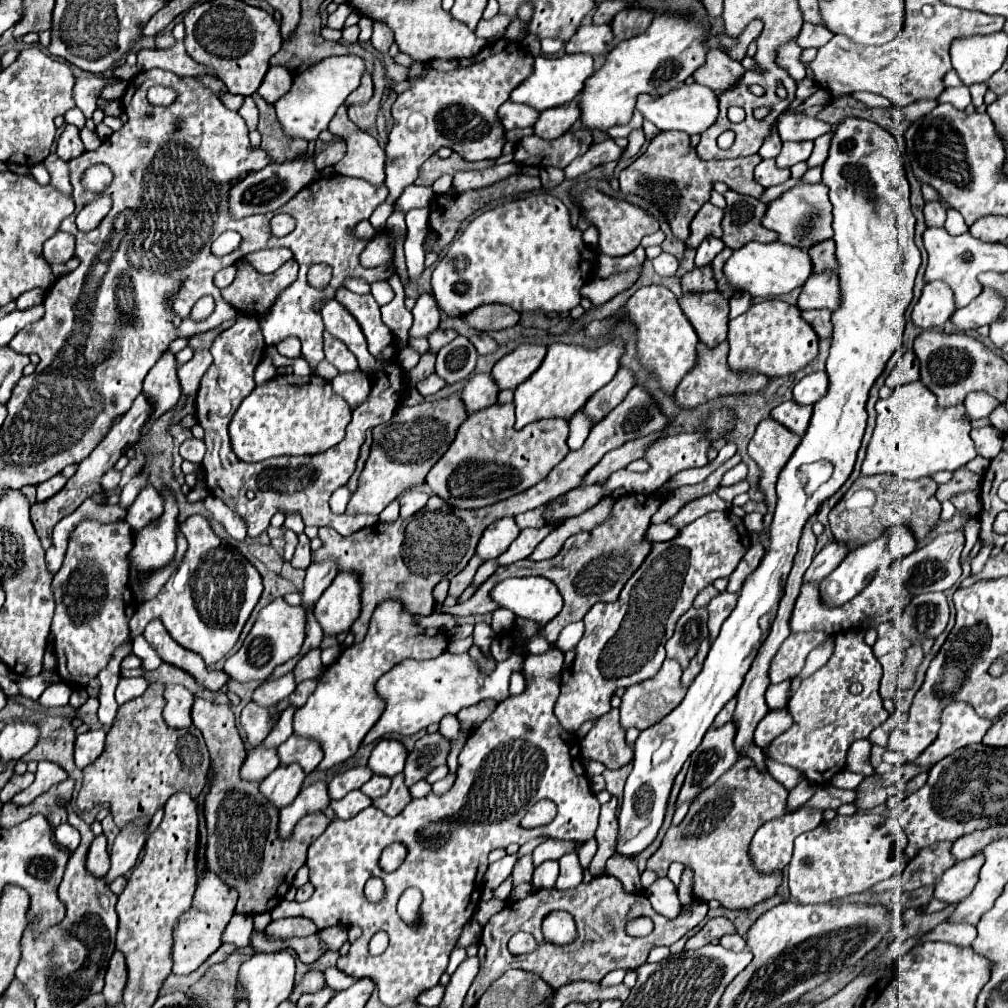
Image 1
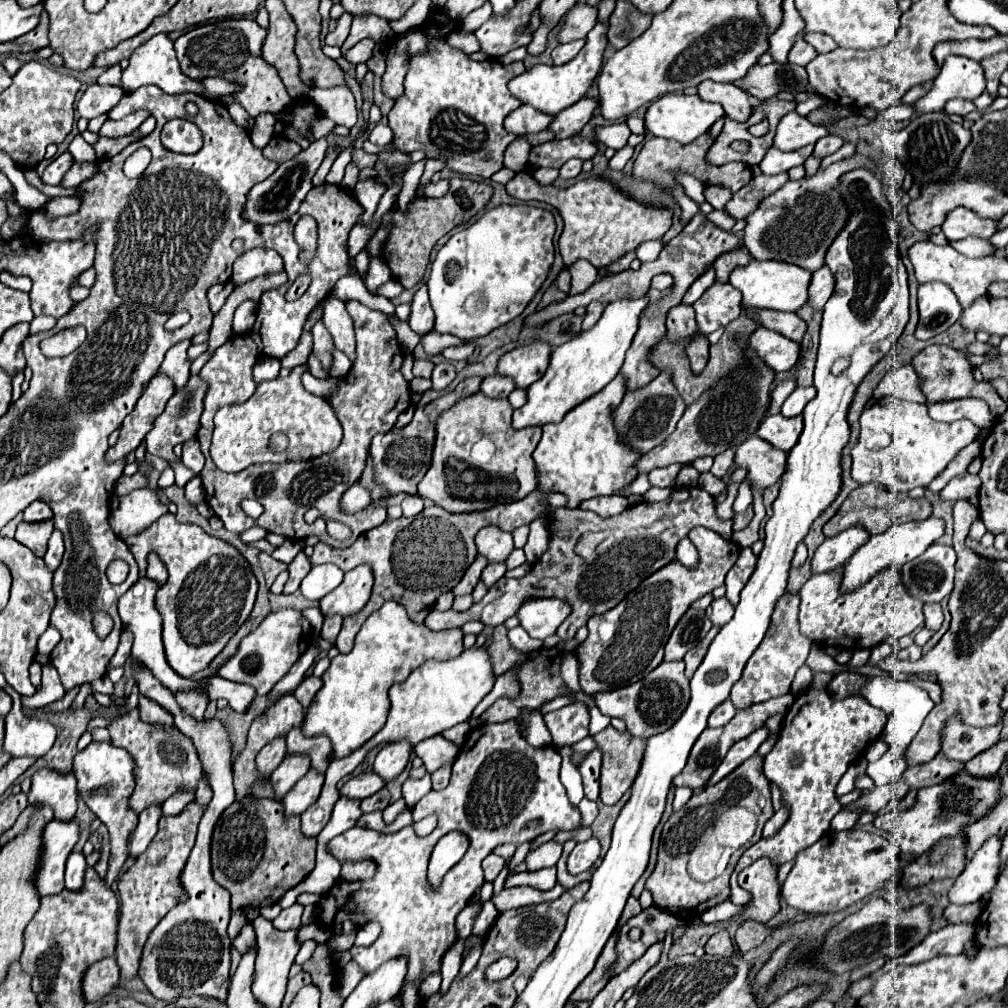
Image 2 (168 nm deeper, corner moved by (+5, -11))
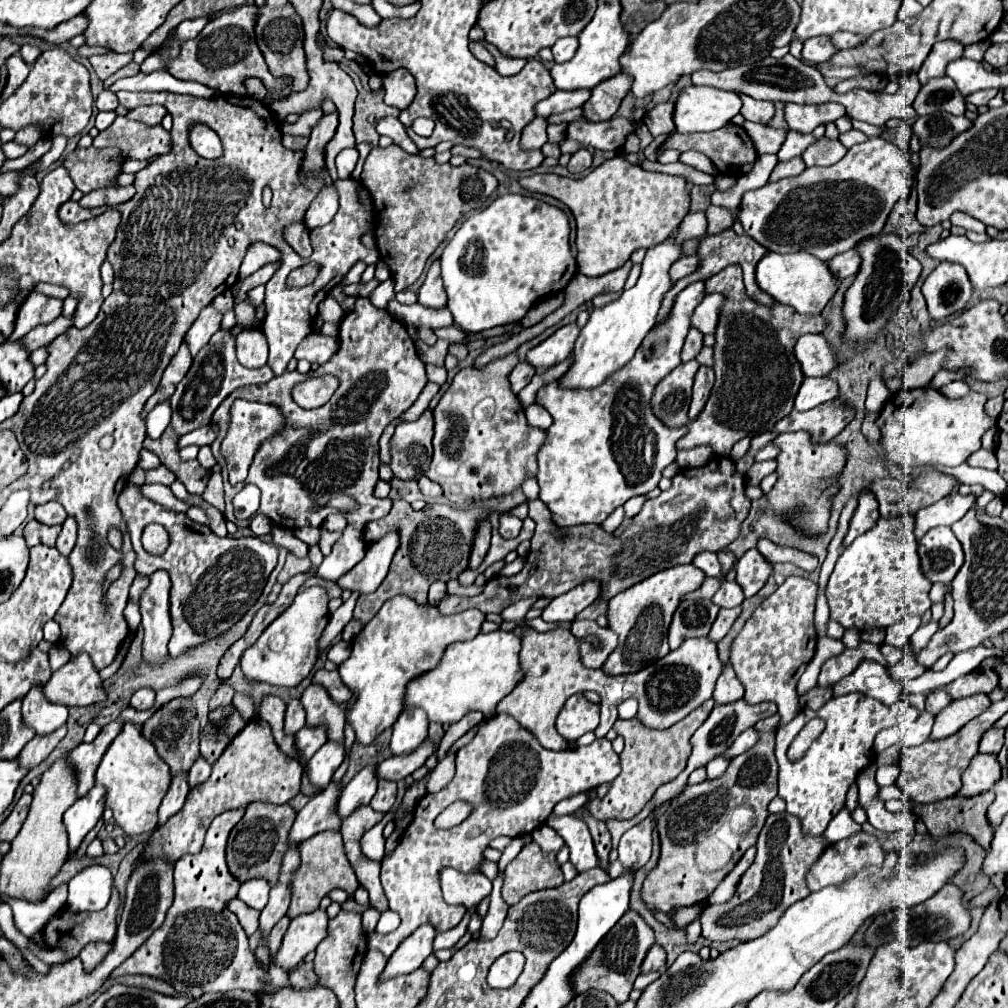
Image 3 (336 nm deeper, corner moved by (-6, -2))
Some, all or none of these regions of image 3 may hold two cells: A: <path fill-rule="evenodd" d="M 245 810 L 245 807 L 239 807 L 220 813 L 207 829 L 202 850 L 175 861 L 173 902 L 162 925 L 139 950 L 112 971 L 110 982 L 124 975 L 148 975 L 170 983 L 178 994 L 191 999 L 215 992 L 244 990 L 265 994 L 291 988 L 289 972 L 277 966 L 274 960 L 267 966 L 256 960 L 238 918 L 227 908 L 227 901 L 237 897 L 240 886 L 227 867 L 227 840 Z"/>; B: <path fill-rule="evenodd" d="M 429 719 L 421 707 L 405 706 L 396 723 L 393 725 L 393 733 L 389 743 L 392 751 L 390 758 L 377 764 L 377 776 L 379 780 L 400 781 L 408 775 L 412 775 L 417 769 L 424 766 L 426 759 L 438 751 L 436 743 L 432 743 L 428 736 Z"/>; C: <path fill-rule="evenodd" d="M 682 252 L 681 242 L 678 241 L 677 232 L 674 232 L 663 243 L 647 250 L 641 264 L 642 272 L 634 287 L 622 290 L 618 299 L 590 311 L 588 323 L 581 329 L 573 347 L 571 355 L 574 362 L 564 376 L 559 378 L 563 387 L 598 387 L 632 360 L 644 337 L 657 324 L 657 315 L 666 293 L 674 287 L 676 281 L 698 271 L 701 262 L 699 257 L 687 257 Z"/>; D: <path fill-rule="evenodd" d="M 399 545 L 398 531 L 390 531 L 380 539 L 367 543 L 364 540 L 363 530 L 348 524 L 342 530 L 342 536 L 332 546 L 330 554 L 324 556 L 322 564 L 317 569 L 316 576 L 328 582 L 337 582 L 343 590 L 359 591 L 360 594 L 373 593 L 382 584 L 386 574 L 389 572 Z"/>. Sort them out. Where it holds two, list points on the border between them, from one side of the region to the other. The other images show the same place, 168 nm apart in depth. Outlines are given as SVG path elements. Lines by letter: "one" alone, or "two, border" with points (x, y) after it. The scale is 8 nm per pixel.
A: one
B: two, border (426, 737), (413, 750), (401, 754), (393, 754)
C: two, border (683, 256), (668, 271), (675, 281)
D: two, border (368, 543), (364, 556), (337, 582)

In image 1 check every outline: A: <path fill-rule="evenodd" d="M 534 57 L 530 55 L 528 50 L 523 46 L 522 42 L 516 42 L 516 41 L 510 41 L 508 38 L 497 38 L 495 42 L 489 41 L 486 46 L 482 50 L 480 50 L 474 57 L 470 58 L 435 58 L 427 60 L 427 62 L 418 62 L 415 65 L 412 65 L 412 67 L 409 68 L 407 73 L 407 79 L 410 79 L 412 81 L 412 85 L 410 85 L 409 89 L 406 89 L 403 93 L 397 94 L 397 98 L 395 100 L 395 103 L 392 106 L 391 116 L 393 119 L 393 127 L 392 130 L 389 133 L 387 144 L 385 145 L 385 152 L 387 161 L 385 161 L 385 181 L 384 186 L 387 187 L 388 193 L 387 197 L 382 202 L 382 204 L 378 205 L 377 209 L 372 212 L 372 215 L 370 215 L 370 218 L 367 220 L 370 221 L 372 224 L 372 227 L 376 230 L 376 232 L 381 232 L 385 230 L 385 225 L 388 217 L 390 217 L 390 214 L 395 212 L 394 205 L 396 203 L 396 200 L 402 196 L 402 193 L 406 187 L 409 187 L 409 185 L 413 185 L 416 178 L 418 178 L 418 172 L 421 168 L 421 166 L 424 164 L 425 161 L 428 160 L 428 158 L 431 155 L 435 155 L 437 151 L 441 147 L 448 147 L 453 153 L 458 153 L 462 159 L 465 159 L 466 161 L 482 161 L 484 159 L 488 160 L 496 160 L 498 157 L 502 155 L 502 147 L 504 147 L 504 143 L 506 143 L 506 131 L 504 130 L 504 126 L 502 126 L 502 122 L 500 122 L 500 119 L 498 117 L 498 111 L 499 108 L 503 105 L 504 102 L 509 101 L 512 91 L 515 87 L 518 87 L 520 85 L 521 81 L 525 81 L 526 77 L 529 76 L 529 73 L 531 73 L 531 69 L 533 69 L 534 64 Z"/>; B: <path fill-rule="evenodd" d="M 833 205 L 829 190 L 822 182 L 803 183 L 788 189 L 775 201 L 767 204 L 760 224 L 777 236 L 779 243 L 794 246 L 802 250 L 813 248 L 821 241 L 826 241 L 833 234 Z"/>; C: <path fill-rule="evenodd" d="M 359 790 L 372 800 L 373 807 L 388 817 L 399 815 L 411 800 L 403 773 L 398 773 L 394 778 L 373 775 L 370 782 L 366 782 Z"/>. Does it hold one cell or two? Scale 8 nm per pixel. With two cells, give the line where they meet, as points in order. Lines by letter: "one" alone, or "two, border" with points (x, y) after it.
A: one
B: one
C: two, border (392, 778), (387, 790), (381, 796), (377, 796), (372, 800)

